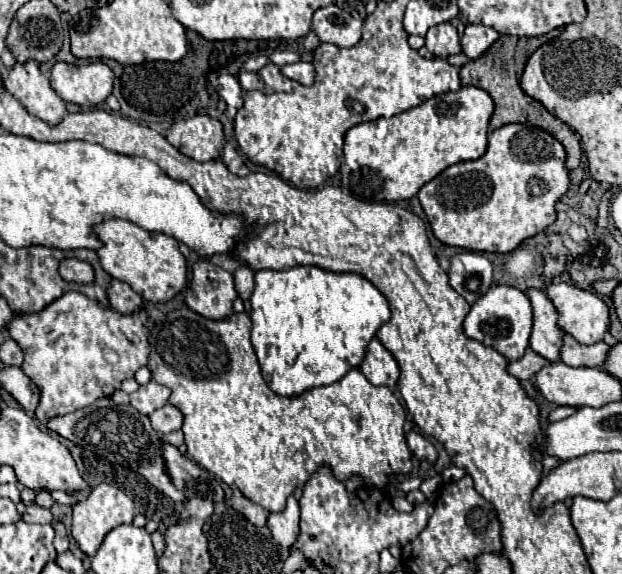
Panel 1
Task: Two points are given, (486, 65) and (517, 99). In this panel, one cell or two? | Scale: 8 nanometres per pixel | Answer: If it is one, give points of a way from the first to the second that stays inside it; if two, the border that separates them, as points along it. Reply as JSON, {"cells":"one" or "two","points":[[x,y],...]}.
{"cells":"one","points":[[504,77]]}

